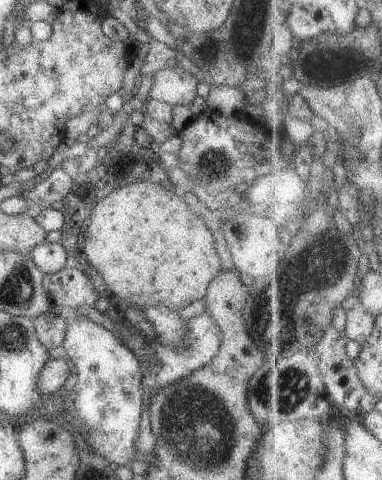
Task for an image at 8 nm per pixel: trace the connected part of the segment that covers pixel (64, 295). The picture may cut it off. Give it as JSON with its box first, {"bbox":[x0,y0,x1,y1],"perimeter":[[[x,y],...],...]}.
{"bbox":[43,268,99,308],"perimeter":[[[63,268],[54,274],[44,274],[43,287],[55,308],[91,305],[99,299],[92,277],[77,268]]]}

